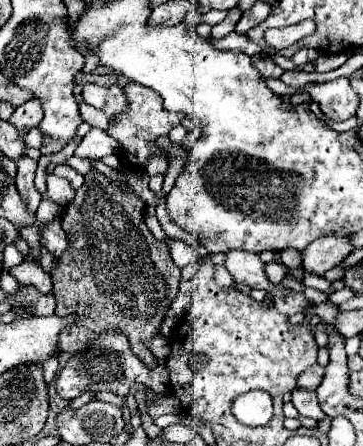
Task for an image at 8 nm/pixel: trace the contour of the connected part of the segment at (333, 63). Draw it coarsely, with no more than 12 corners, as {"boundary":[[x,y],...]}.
{"boundary":[[345,53],[319,55],[313,61],[317,73],[337,69],[347,61]]}

